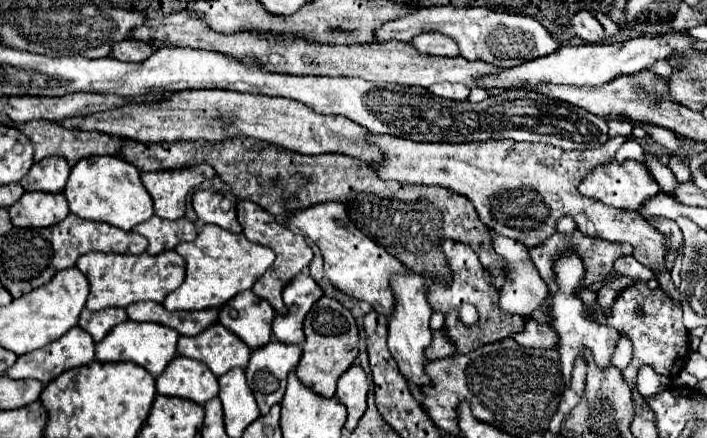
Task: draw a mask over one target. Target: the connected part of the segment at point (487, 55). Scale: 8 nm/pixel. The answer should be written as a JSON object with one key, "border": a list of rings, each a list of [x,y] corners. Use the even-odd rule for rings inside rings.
{"border":[[[435,6],[435,8],[419,8],[411,12],[411,16],[401,16],[397,20],[389,20],[375,30],[375,42],[411,42],[417,34],[437,30],[441,34],[451,36],[461,50],[461,56],[467,60],[483,60],[497,68],[511,68],[523,64],[527,60],[535,60],[539,56],[547,56],[559,48],[559,40],[555,40],[545,26],[537,20],[521,16],[521,14],[501,14],[489,8],[459,8],[459,6]]]}

